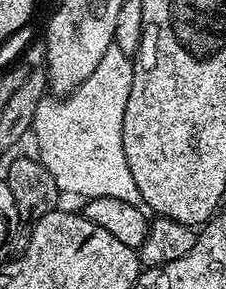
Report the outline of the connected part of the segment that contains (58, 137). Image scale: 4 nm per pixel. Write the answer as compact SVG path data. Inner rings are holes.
M110 45L100 59L99 66L80 87L65 97L45 97L37 105L31 129L32 138L36 141L36 156L55 179L59 192L78 195L81 199L114 198L137 206L141 204L142 196L129 170L123 147L124 108L127 107L128 94L132 89L133 74L133 60L115 45Z

